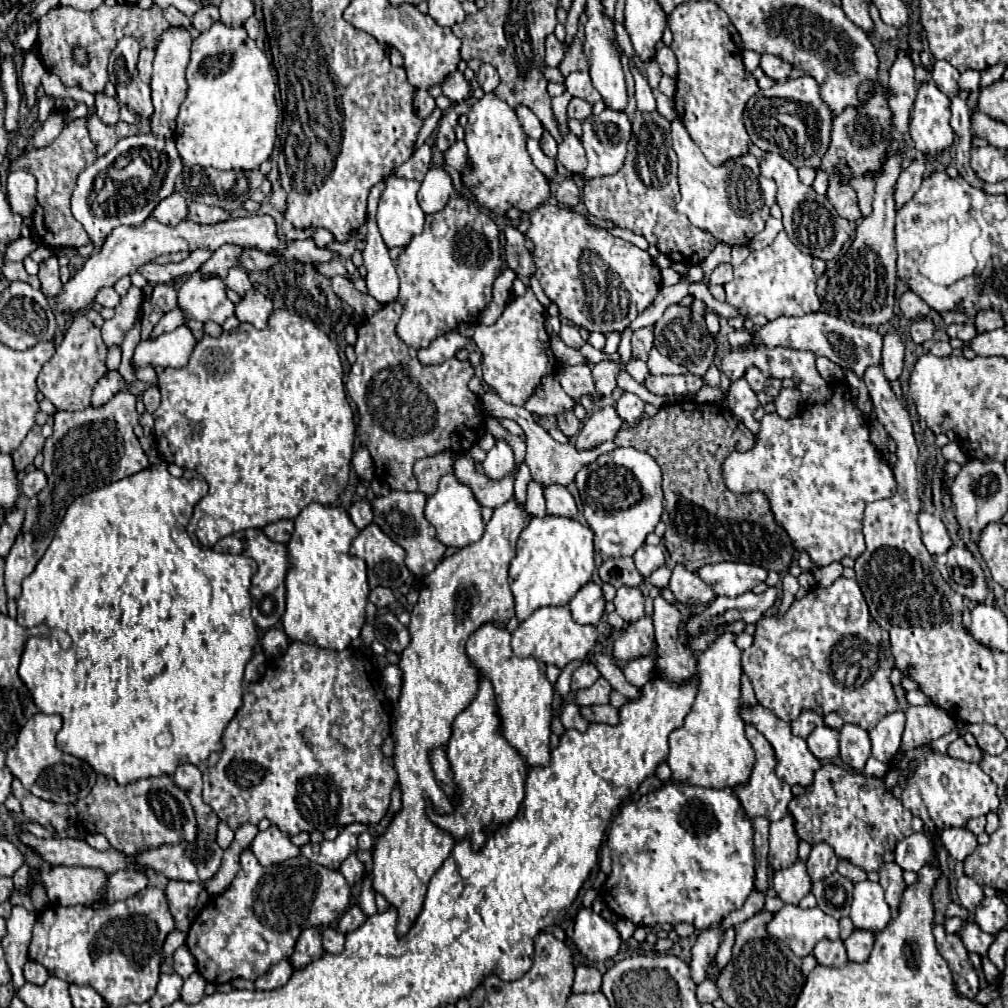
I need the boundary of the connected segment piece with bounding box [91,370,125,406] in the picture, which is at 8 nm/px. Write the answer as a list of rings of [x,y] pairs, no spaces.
[[[111,370],[111,372],[107,372],[99,382],[97,382],[97,386],[95,386],[95,390],[93,390],[93,398],[91,398],[91,402],[93,402],[93,406],[103,406],[105,402],[109,402],[119,390],[123,390],[125,388],[125,380],[121,378],[121,374],[117,372],[117,370]]]

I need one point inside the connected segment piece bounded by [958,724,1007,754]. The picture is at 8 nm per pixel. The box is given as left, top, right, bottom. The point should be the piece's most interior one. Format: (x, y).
(989, 739)

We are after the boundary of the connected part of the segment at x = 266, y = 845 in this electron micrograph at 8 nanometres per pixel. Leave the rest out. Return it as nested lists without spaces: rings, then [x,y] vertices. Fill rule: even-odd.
[[[269,826],[265,832],[259,832],[253,838],[249,850],[257,856],[261,866],[279,864],[287,858],[299,856],[299,848],[295,844],[291,844],[289,836],[283,834],[277,826]]]

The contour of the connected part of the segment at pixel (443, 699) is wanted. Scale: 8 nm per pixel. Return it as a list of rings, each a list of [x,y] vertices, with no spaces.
[[[515,496],[495,508],[479,542],[445,558],[421,580],[419,602],[411,612],[411,644],[401,654],[399,668],[403,672],[403,688],[391,722],[391,734],[395,738],[393,760],[399,774],[399,786],[403,786],[403,810],[395,814],[391,826],[383,838],[377,840],[373,850],[373,888],[397,910],[399,938],[403,938],[415,924],[423,908],[431,874],[439,870],[455,846],[455,840],[431,824],[425,814],[427,798],[439,814],[451,812],[449,798],[435,782],[429,764],[429,750],[445,746],[451,736],[455,716],[461,714],[477,694],[477,672],[465,654],[469,636],[487,622],[501,628],[515,616],[513,594],[507,582],[507,566],[511,562],[511,554],[515,554],[515,542],[527,522],[529,514]]]

